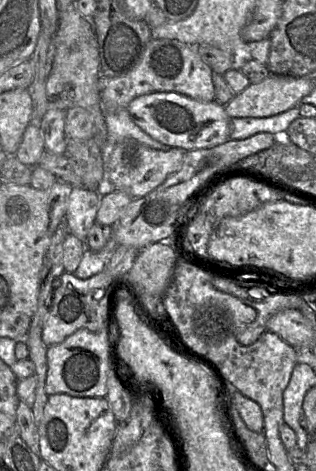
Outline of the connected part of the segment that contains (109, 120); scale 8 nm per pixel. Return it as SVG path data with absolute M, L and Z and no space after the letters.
M122 108L114 112L104 112L104 119L109 145L115 145L125 139L134 139L156 150L166 151L172 148L153 139L138 127L130 117L127 109Z

